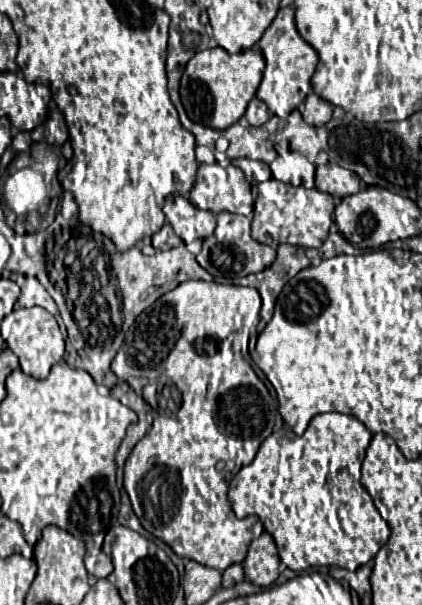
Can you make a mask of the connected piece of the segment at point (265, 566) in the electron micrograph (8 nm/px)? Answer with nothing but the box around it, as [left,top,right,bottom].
[243,532,279,588]

